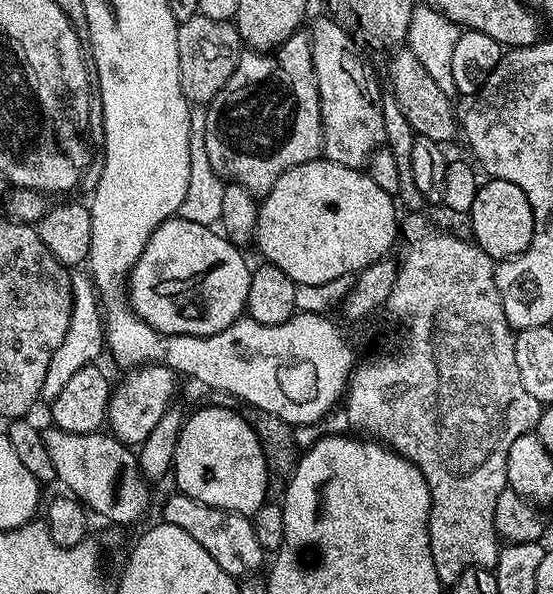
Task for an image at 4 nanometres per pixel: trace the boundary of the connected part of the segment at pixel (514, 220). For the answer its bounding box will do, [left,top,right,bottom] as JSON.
[467,179,533,262]

